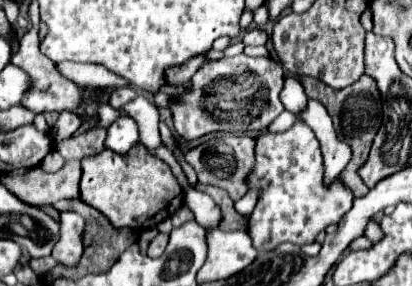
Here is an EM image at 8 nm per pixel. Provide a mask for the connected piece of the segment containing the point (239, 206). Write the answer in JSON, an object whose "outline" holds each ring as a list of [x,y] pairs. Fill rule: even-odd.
{"outline":[[[247,192],[241,200],[235,202],[235,210],[237,210],[239,214],[245,214],[245,216],[247,216],[249,212],[253,212],[255,204],[257,204],[257,192]]]}

